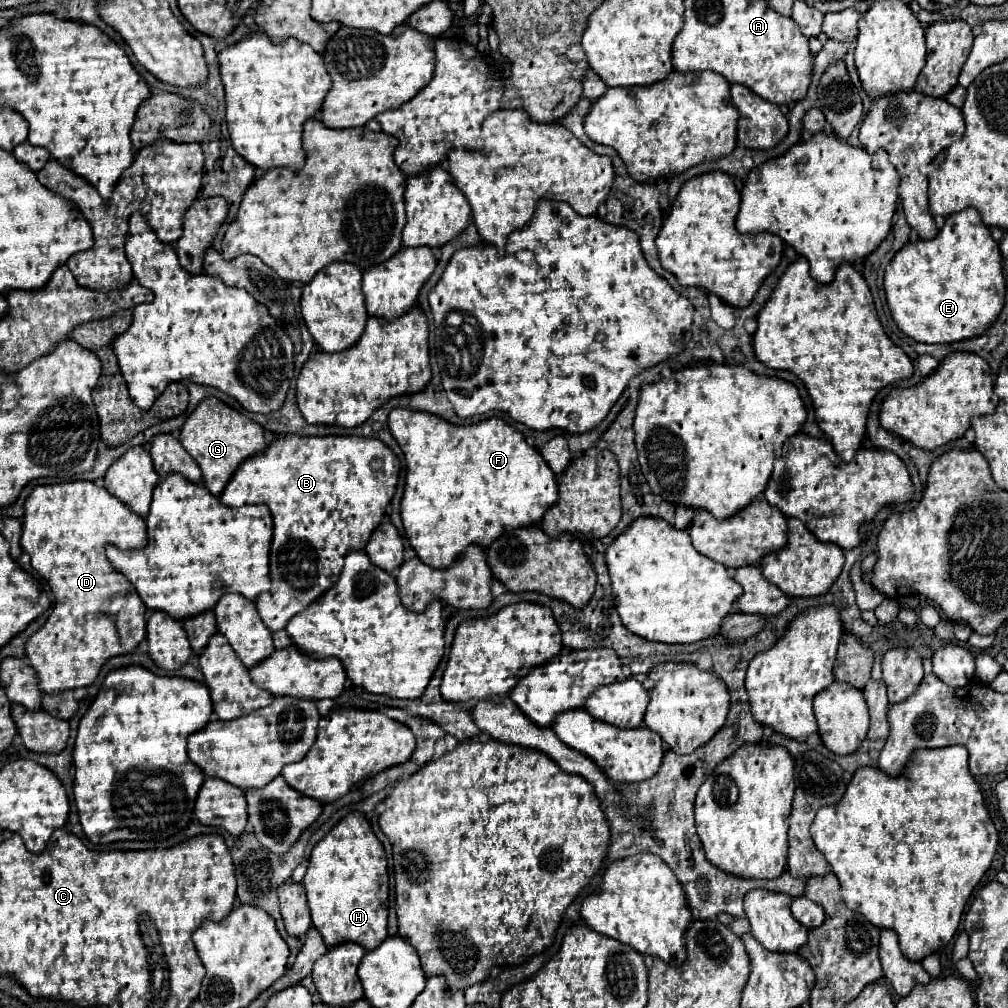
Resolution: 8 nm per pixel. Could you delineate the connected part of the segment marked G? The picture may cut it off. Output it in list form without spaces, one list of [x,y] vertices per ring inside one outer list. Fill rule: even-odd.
[[[206,397],[186,417],[186,421],[180,429],[180,443],[202,469],[202,481],[212,495],[222,493],[222,489],[228,483],[228,479],[232,477],[232,473],[246,457],[262,453],[266,447],[264,429],[256,421],[252,421],[244,413],[238,413],[236,409],[228,407],[226,403],[222,403],[216,397]]]

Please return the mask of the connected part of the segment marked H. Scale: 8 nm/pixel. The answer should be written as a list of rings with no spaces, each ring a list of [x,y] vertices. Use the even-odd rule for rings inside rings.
[[[350,811],[346,817],[342,817],[328,835],[314,845],[310,859],[308,859],[308,871],[302,881],[306,895],[308,895],[308,907],[312,915],[314,927],[324,937],[326,945],[338,945],[338,941],[356,941],[364,949],[374,949],[384,941],[388,935],[386,931],[386,919],[388,919],[388,863],[384,857],[384,847],[378,841],[378,837],[372,833],[368,819],[360,811]]]

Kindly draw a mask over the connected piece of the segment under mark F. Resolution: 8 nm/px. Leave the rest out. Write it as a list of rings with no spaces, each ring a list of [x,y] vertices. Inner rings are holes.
[[[398,407],[398,409],[392,409],[392,413],[388,415],[388,427],[390,427],[390,433],[394,435],[394,439],[398,441],[398,445],[404,451],[404,457],[406,457],[406,485],[404,485],[404,497],[402,497],[402,503],[400,503],[400,515],[402,515],[404,531],[406,531],[406,537],[408,537],[412,549],[416,551],[416,555],[426,565],[432,565],[432,567],[448,567],[452,561],[456,561],[456,557],[470,543],[476,543],[480,547],[488,547],[496,537],[500,537],[500,533],[504,533],[508,529],[516,529],[516,527],[524,527],[524,525],[536,525],[540,521],[540,517],[544,515],[544,511],[550,505],[556,503],[558,485],[556,485],[554,471],[548,467],[548,463],[544,461],[542,455],[534,447],[530,447],[526,443],[526,439],[522,437],[520,431],[516,431],[514,427],[510,427],[508,423],[504,423],[498,417],[490,417],[490,419],[484,419],[480,423],[474,423],[474,425],[452,425],[452,423],[444,421],[442,417],[432,415],[432,413],[412,411],[412,409]]]

